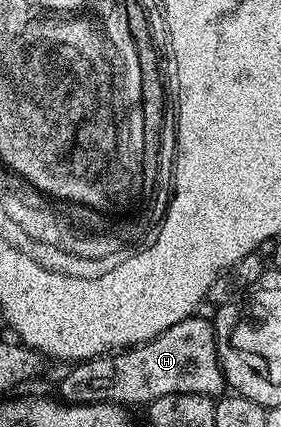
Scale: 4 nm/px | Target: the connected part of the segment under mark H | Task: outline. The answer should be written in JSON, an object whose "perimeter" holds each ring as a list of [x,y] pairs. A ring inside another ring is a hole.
{"perimeter":[[[195,314],[176,322],[176,326],[168,326],[156,338],[144,344],[135,344],[132,348],[123,348],[105,356],[94,356],[73,365],[74,368],[58,384],[57,395],[67,404],[134,404],[149,405],[151,400],[159,400],[162,396],[171,396],[177,392],[191,392],[217,397],[226,388],[225,376],[218,360],[218,343],[214,337],[214,326],[202,314]]]}

